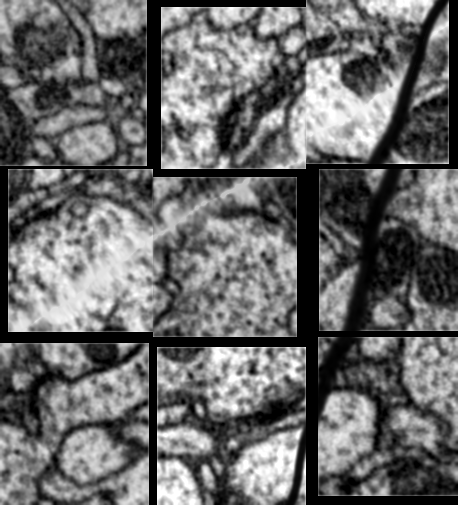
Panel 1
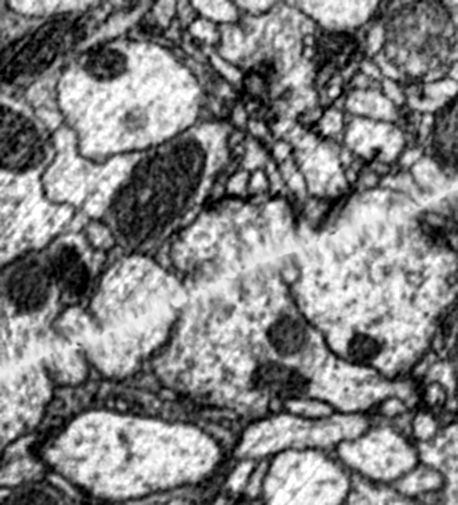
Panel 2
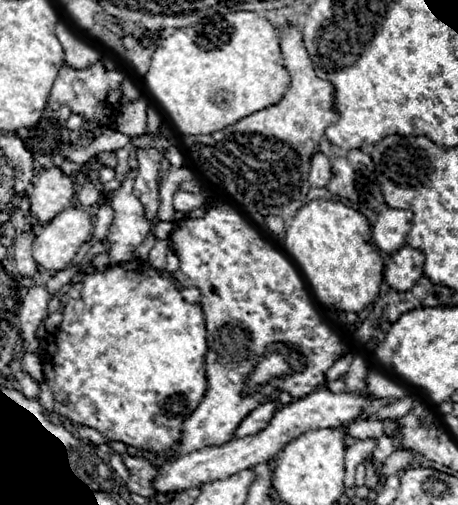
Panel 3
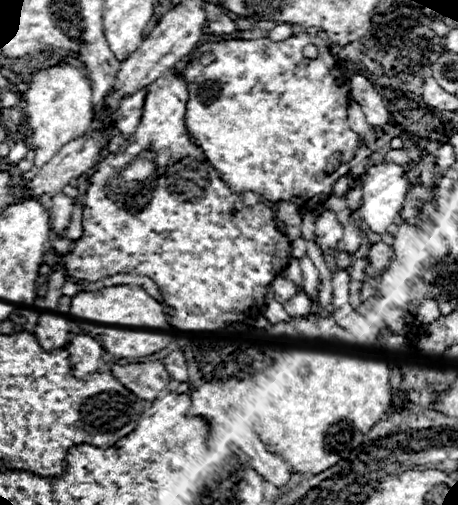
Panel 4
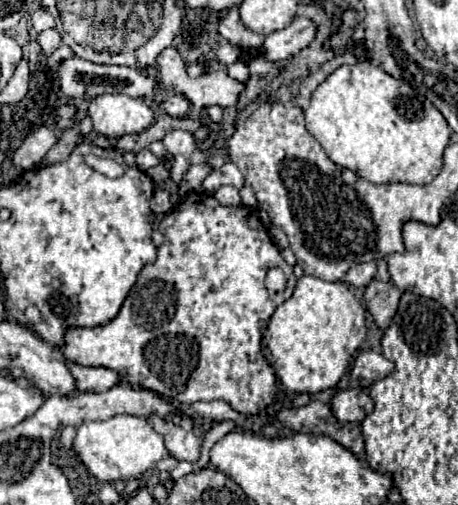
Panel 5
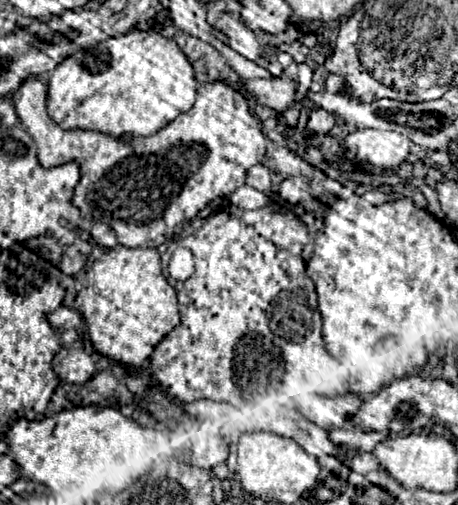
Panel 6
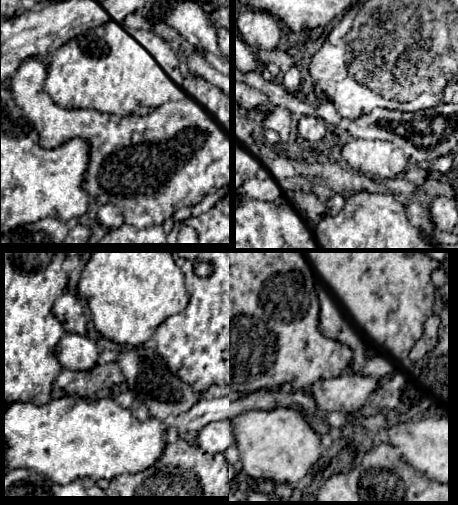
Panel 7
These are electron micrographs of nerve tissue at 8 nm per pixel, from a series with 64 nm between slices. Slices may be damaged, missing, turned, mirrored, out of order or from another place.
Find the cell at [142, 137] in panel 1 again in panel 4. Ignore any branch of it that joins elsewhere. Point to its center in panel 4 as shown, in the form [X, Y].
[378, 256]

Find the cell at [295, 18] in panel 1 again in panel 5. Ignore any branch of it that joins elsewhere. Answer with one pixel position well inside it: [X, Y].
[279, 46]

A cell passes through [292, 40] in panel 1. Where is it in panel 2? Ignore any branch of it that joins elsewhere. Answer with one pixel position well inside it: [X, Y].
[203, 32]

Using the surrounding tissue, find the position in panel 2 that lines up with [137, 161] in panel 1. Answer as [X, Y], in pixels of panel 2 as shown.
[328, 152]

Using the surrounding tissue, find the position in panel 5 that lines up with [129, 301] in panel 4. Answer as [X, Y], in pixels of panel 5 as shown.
[281, 337]

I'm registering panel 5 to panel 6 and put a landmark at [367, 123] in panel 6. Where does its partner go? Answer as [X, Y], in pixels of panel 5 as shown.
[134, 95]

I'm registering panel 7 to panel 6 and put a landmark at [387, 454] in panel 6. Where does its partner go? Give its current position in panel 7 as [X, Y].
[392, 438]

